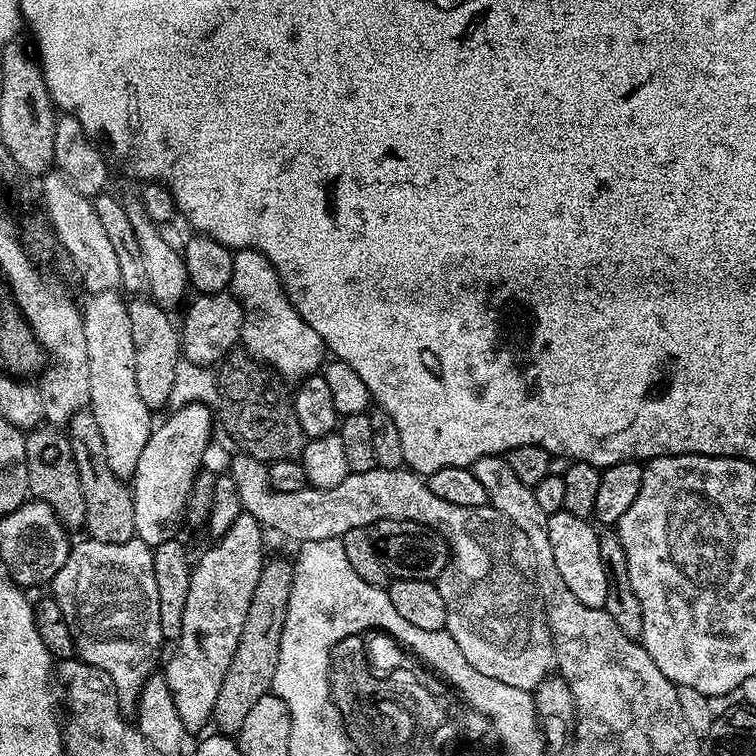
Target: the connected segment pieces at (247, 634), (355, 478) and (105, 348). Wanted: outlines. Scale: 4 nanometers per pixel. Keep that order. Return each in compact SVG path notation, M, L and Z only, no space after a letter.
M269 559L258 578L258 586L254 586L254 598L250 598L250 610L246 610L242 638L238 638L238 650L234 650L234 658L230 658L230 670L226 670L222 690L218 690L218 702L214 702L212 720L221 733L240 733L242 722L246 722L258 698L272 692L274 670L278 670L278 650L282 646L282 626L286 626L286 606L290 602L292 565L291 559Z
M237 451L236 457L232 460L232 468L230 475L234 478L234 486L238 486L238 498L242 498L242 506L250 515L257 520L269 533L277 532L280 536L285 536L288 540L296 540L295 542L318 542L322 538L339 538L346 534L346 530L354 530L355 528L371 529L372 525L377 524L379 520L409 520L410 522L418 522L424 524L427 528L433 528L435 532L439 532L443 536L444 541L448 543L450 553L450 563L448 569L444 571L442 577L442 591L444 593L444 601L446 602L446 630L454 638L454 642L458 642L458 650L462 650L466 662L470 662L470 666L474 666L474 670L478 670L482 674L486 674L486 678L494 678L498 682L506 682L506 686L514 686L523 692L535 693L536 688L543 680L547 680L553 675L556 668L556 647L552 641L552 631L548 625L548 619L544 613L544 603L540 597L540 587L536 585L536 567L534 566L534 550L530 550L530 538L526 538L526 534L522 534L522 530L518 526L514 526L510 522L510 518L506 518L498 511L497 508L485 506L483 508L467 508L466 506L450 506L450 502L445 502L443 498L438 498L430 491L430 486L417 473L409 470L407 467L402 468L371 468L365 472L353 472L342 482L338 482L338 486L333 488L314 488L307 487L297 492L279 492L272 488L271 482L268 480L268 464L265 461L254 458L247 453Z
M113 290L97 292L87 298L88 305L83 305L82 315L86 330L86 358L90 362L90 411L102 433L102 446L106 446L106 462L110 462L110 470L114 470L120 480L128 482L135 476L138 458L142 458L142 450L152 437L154 412L138 395L138 385L134 379L134 334L130 334L130 314L125 297Z

